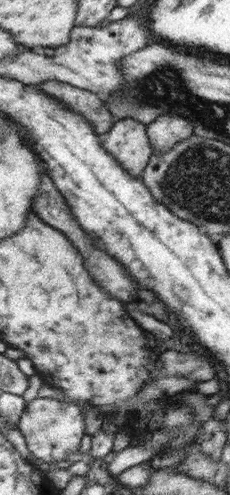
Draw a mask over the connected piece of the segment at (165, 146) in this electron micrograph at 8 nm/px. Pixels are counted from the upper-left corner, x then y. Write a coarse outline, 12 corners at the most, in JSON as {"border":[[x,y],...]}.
{"border":[[168,113],[147,124],[153,151],[187,140],[192,122]]}

